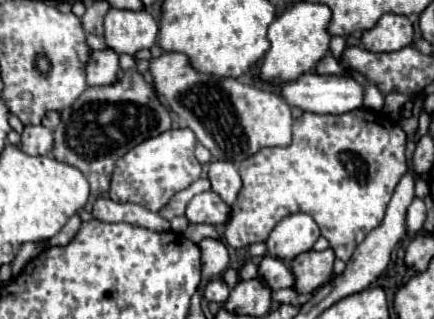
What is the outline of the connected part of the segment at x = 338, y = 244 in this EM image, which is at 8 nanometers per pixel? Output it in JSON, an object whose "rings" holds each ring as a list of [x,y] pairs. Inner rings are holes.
{"rings":[[[362,108],[346,112],[342,116],[318,116],[304,112],[294,120],[294,138],[286,148],[262,148],[254,156],[246,158],[238,166],[242,176],[242,190],[232,204],[230,220],[224,230],[224,240],[232,248],[244,248],[254,242],[266,242],[272,228],[286,216],[304,212],[320,226],[322,236],[330,242],[336,258],[348,262],[356,246],[364,236],[380,224],[384,208],[390,202],[392,190],[400,180],[400,174],[408,170],[406,164],[406,134],[396,122],[380,120],[379,115]]]}

